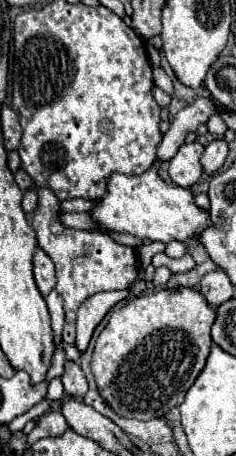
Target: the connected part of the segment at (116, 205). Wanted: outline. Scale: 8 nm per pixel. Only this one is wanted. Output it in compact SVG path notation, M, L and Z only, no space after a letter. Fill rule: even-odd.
M154 167L138 177L114 173L108 181L106 197L100 199L100 203L92 211L92 219L102 229L132 233L140 239L162 241L162 243L170 243L170 241L188 243L188 239L200 239L200 233L208 225L212 225L208 211L200 209L194 203L192 191L164 183Z

